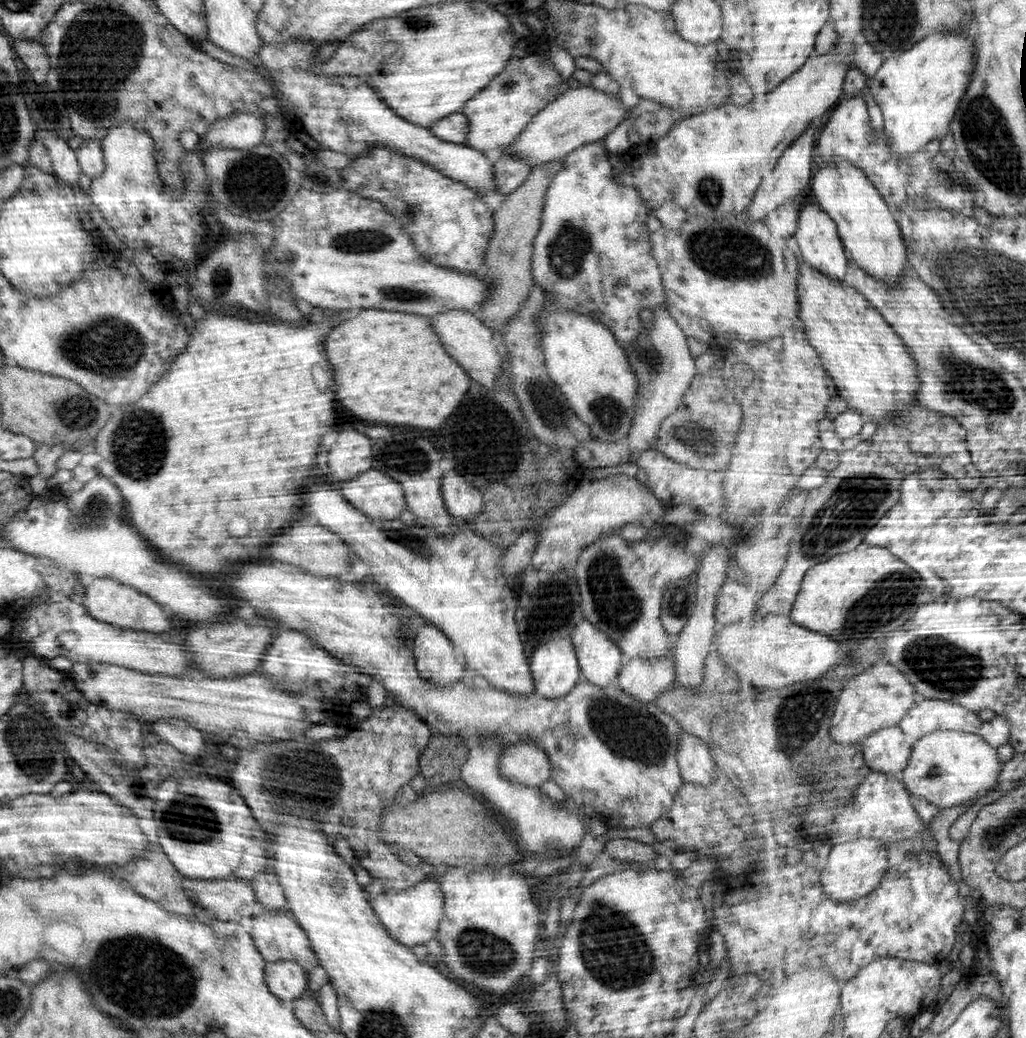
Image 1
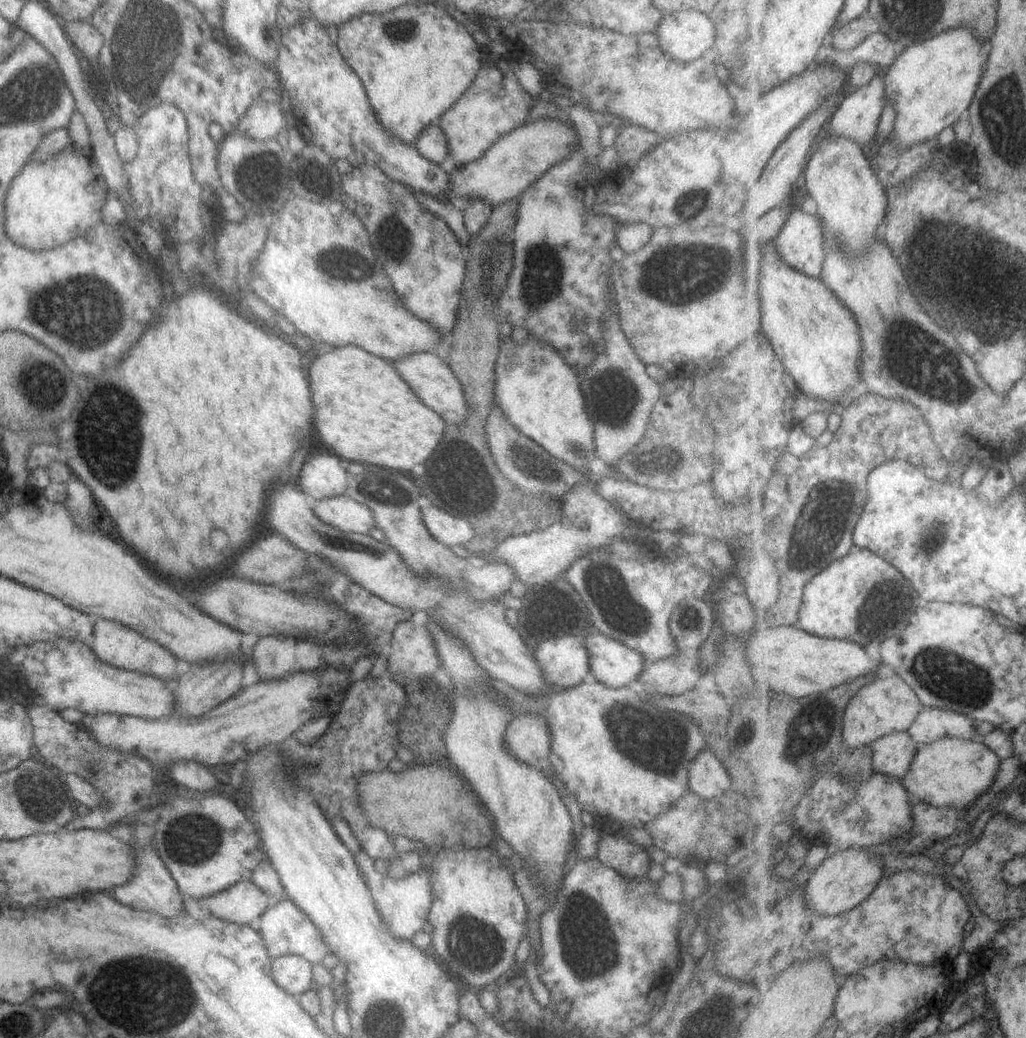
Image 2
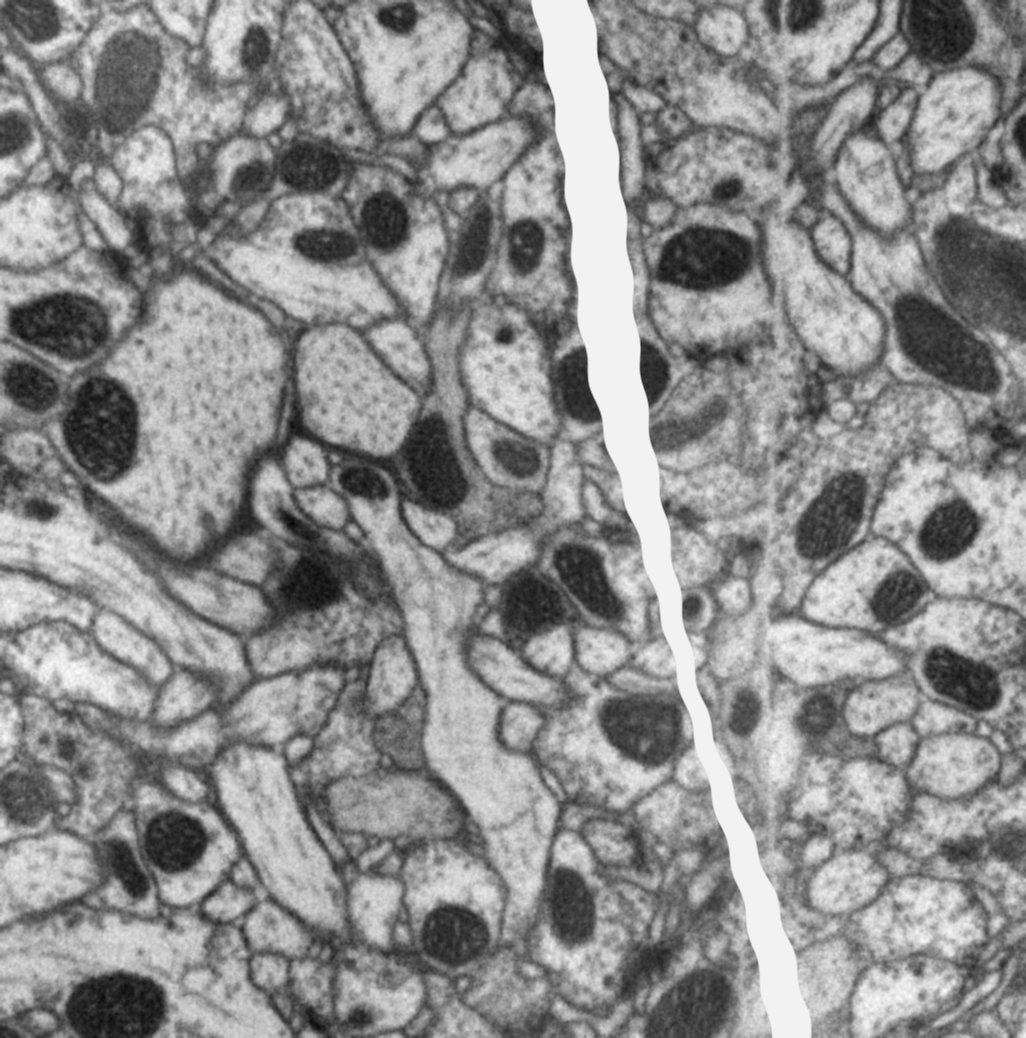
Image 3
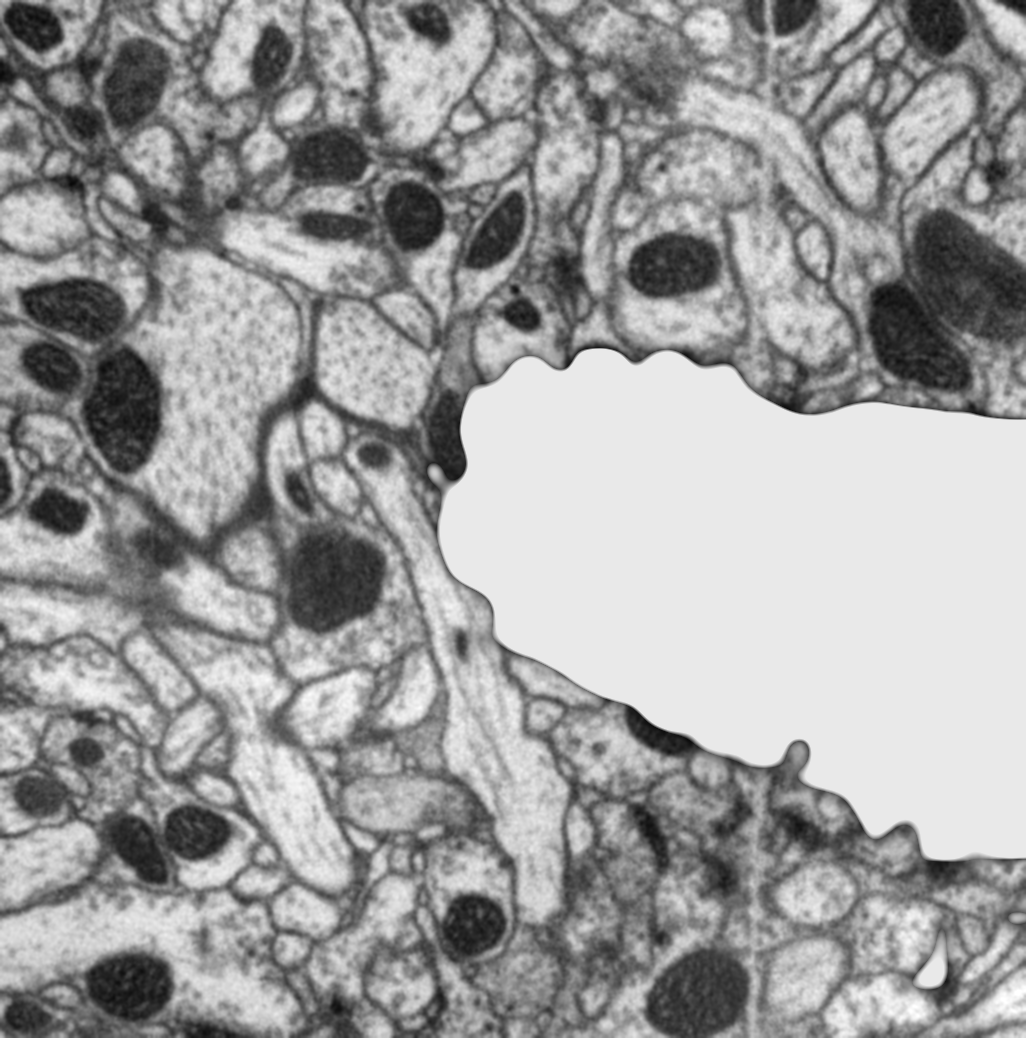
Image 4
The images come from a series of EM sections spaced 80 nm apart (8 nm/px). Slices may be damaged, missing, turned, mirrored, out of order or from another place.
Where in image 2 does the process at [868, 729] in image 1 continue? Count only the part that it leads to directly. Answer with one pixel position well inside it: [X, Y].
[887, 706]

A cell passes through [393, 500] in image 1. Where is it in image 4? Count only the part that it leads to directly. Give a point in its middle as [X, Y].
[334, 484]

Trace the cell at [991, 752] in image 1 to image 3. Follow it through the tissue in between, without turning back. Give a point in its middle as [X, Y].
[950, 766]

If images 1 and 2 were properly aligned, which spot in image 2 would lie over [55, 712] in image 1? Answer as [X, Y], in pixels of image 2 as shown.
[68, 764]

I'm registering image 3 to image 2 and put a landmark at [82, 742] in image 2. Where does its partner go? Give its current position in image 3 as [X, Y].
[72, 738]

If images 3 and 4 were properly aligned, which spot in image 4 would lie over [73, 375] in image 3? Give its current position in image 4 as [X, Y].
[98, 359]

